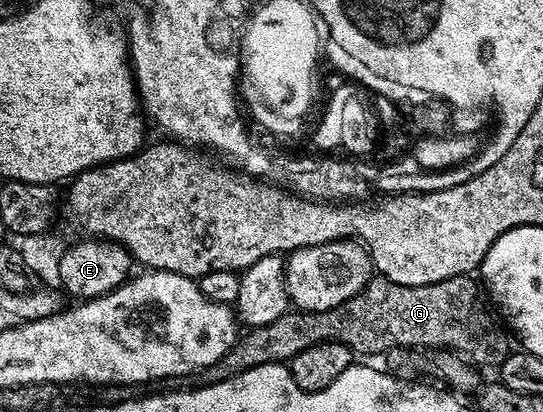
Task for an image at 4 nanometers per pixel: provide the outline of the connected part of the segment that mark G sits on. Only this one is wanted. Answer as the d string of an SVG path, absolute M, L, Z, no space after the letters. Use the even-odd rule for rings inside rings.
M472 275L442 279L422 287L406 287L393 281L373 279L365 289L358 291L358 295L346 299L346 303L338 303L338 307L330 307L330 311L289 311L274 319L274 323L248 329L245 337L244 334L237 336L230 351L226 351L218 363L181 377L163 377L158 389L162 393L179 393L182 389L210 387L259 365L291 362L292 357L306 351L306 347L327 341L342 343L356 355L387 355L394 349L429 345L429 350L454 353L477 367L499 367L510 352L510 337L505 326L501 322L500 326L488 314L480 293L482 295L481 286Z

